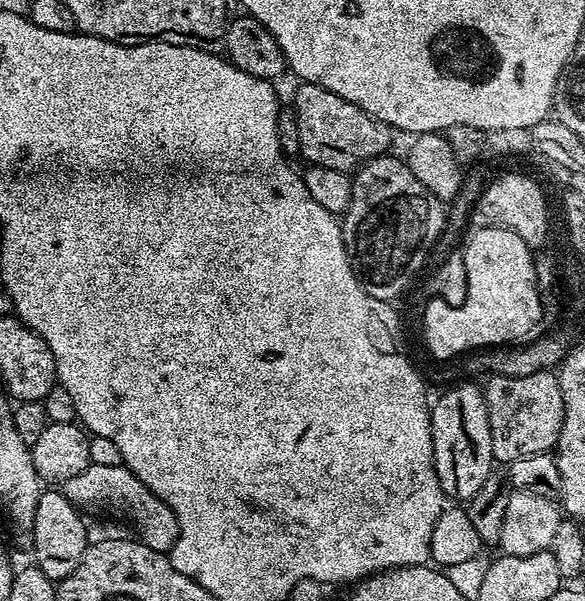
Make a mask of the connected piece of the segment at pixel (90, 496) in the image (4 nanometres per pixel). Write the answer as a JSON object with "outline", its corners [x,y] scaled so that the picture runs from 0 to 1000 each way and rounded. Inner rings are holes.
{"outline":[[[156,770],[147,782],[140,782],[140,789],[113,795],[113,802],[101,807],[99,815],[120,837],[138,847],[173,845],[178,852],[214,859],[215,864],[226,865],[227,875],[232,877],[231,890],[239,903],[256,908],[256,915],[265,918],[292,920],[304,880],[291,842],[272,832],[210,770],[195,775]]]}

